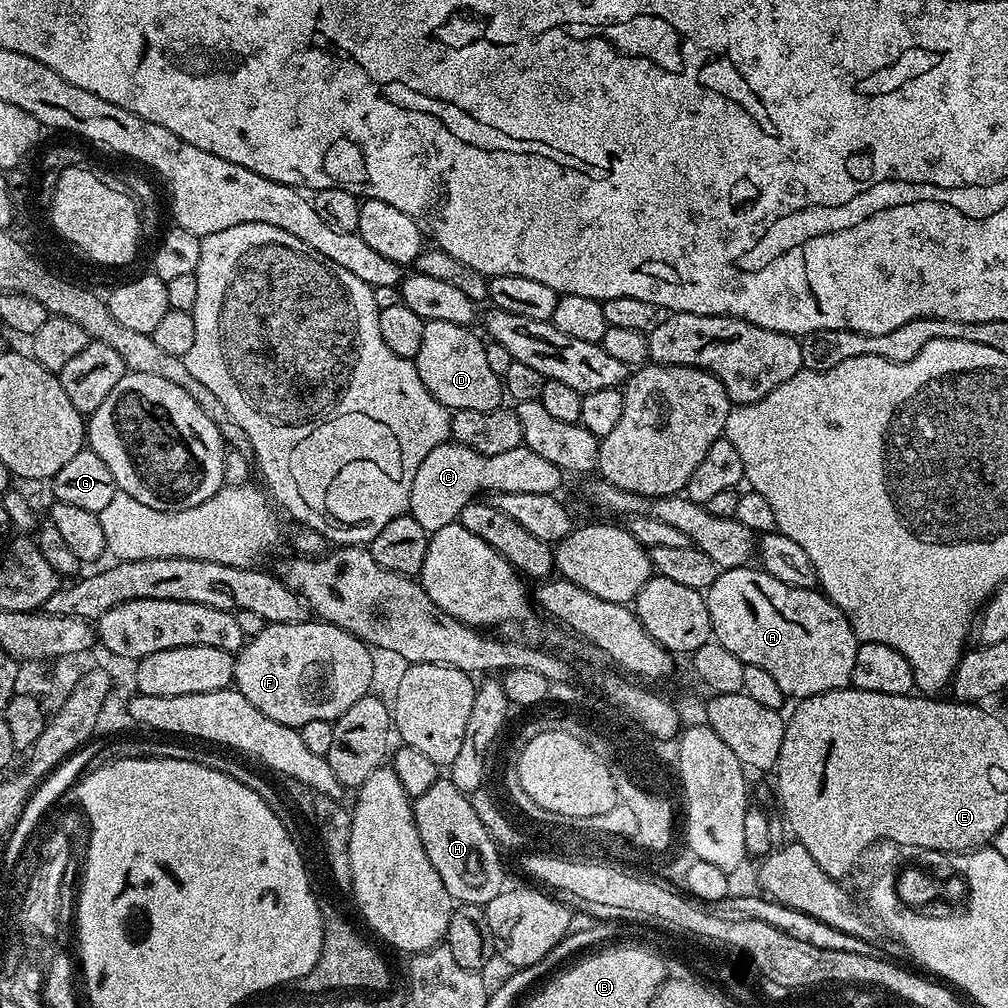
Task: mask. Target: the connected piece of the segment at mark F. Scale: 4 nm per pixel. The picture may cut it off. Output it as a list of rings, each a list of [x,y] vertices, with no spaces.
[[[309,618],[303,624],[265,624],[262,634],[251,637],[239,652],[235,653],[233,681],[240,691],[258,710],[276,722],[299,729],[306,722],[319,720],[335,721],[354,702],[373,691],[372,675],[376,664],[372,661],[373,649],[364,641],[350,634],[345,628],[326,624],[316,618]]]

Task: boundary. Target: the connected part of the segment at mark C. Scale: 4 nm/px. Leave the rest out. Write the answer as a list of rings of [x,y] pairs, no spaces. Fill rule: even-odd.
[[[456,441],[440,443],[426,454],[411,483],[409,515],[430,534],[455,523],[462,508],[479,496],[498,493],[557,493],[564,473],[529,447],[520,445],[503,454],[482,455]]]

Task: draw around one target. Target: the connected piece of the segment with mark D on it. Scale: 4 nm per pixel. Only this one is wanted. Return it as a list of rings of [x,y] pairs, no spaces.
[[[437,320],[427,321],[422,330],[422,350],[418,350],[414,358],[418,378],[422,378],[426,390],[430,390],[430,394],[434,394],[434,398],[445,404],[449,410],[461,408],[462,410],[485,412],[501,407],[506,400],[502,378],[494,374],[494,370],[490,370],[490,365],[488,365],[484,349],[485,341],[479,340],[472,331],[471,327],[462,324],[438,322]]]

